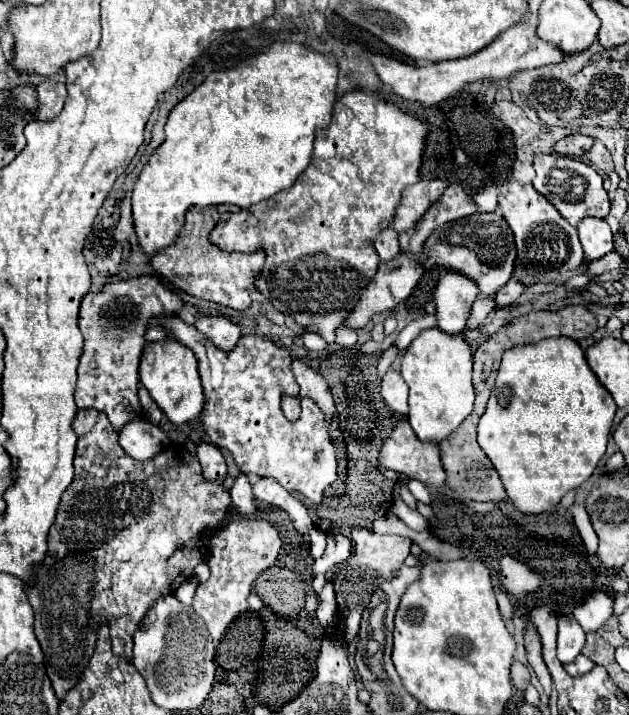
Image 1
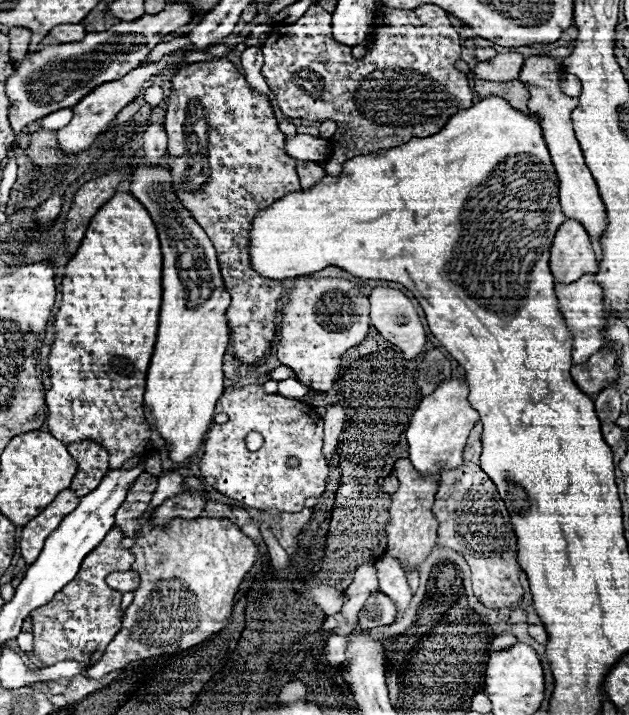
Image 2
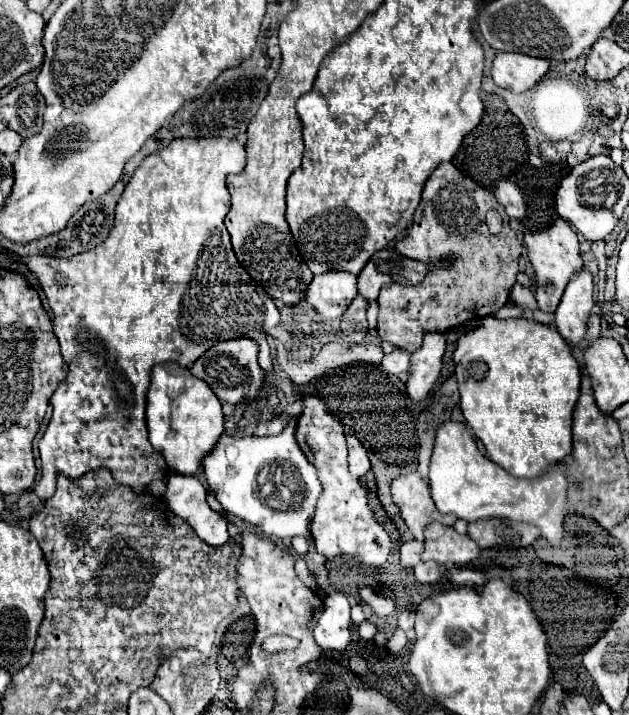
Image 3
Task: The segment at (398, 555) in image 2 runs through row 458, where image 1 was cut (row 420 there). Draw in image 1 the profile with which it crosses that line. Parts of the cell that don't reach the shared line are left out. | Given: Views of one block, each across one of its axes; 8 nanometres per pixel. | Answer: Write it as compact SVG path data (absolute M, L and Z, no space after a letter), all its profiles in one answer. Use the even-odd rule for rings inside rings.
M408 418L396 424L380 450L378 462L428 486L442 486L446 480L438 446L418 440L418 436L412 432L412 426L408 424Z

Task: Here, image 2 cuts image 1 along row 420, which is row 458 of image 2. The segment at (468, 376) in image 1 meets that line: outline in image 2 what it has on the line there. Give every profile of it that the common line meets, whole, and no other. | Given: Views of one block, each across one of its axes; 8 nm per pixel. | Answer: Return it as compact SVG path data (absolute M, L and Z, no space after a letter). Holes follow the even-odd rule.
M448 378L436 388L436 392L424 396L414 410L406 436L410 444L410 462L420 474L436 474L462 464L462 450L466 446L468 434L480 420L478 412L468 402L468 392L470 388L464 380Z

